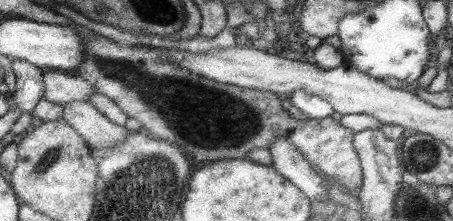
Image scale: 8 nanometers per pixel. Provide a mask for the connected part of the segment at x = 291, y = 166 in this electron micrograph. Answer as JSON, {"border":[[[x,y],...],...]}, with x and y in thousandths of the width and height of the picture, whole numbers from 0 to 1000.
{"border":[[[609,615],[589,679],[600,715],[598,760],[651,837],[682,905],[726,900],[711,796],[684,756],[636,624]]]}

